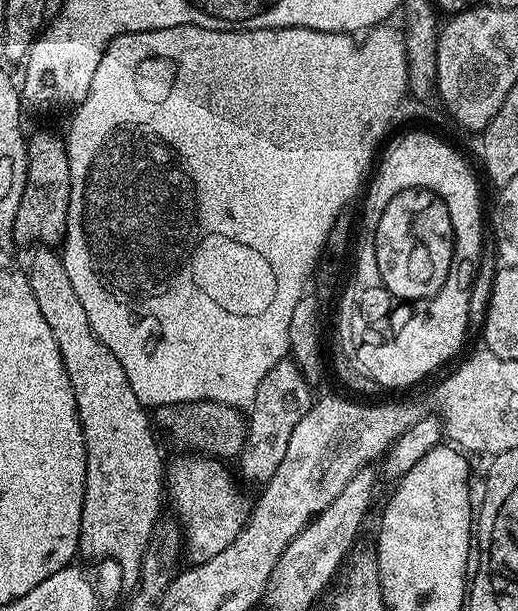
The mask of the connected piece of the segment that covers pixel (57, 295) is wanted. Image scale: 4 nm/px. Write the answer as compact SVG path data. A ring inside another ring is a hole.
M49 246L34 252L27 263L31 294L35 294L35 302L47 318L51 334L55 334L85 435L85 493L77 546L80 555L89 560L117 560L122 586L133 590L141 578L141 559L149 551L153 531L163 516L161 500L163 504L167 472L163 464L161 468L158 433L146 405L135 398L119 358L91 330L87 310L83 310L83 302L67 278L60 255Z

